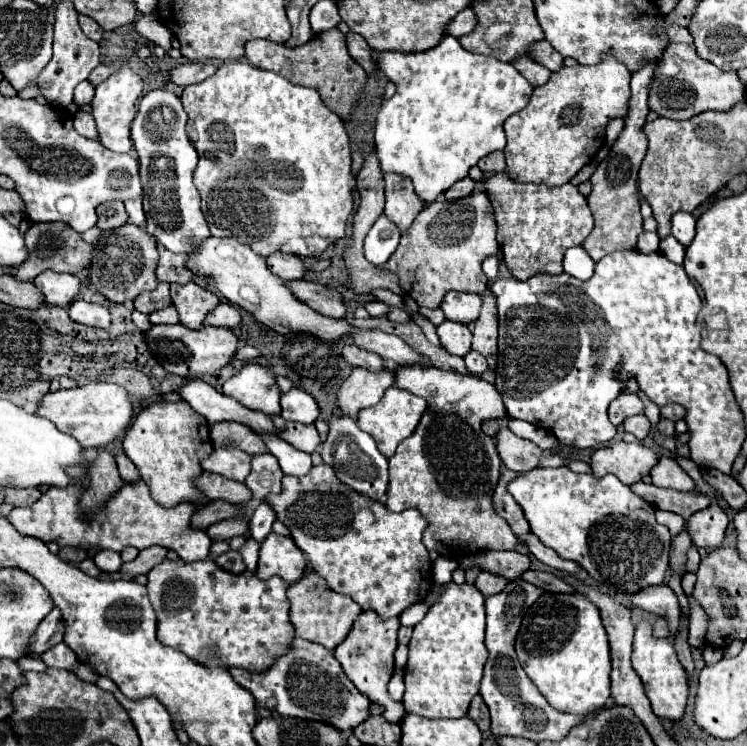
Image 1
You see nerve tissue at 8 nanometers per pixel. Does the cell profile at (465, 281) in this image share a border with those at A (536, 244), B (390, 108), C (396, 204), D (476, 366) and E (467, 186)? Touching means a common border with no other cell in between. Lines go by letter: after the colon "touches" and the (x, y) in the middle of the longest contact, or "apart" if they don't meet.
A: touches (494, 219)
B: touches (433, 203)
C: touches (413, 220)
D: apart
E: touches (456, 199)

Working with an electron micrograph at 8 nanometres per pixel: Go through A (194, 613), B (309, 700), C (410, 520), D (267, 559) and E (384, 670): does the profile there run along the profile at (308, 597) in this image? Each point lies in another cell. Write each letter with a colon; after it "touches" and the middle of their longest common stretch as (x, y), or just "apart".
A: touches (289, 611)
B: touches (315, 642)
C: touches (334, 590)
D: touches (300, 578)
E: touches (349, 630)

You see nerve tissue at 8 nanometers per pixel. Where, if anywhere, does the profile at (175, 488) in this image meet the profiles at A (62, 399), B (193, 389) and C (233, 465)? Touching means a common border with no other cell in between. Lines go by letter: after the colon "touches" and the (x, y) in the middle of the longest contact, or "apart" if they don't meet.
A: touches (127, 427)
B: touches (197, 412)
C: touches (205, 458)

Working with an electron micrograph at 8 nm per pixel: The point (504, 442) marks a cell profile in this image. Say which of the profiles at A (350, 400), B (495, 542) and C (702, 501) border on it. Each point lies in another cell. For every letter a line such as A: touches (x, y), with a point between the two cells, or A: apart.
A: apart
B: touches (497, 451)
C: apart

